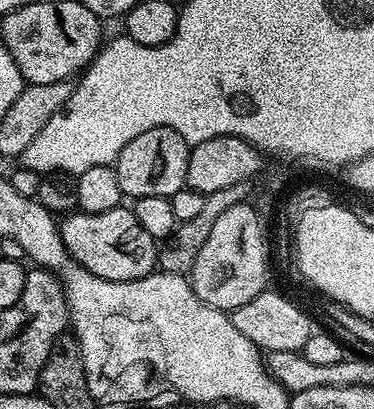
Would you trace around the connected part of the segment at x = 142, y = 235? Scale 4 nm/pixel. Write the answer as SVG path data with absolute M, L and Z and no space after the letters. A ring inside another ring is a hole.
M122 206L102 212L77 210L66 215L59 227L65 248L73 259L99 278L111 282L131 282L148 276L158 267L158 241L147 234L143 226L139 226L139 218L135 218L132 207Z

